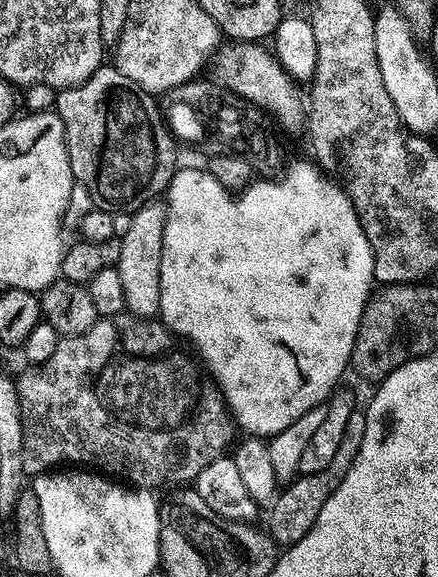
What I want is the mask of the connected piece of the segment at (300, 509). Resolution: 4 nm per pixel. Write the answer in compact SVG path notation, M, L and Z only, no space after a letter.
M355 411L348 419L348 427L344 427L344 439L340 439L340 448L336 450L332 463L328 463L328 467L324 467L324 471L307 473L290 481L273 498L272 504L269 506L271 509L268 532L279 546L289 547L295 545L297 541L304 539L304 535L308 535L308 531L314 526L320 515L320 507L324 507L324 503L328 503L328 499L344 479L348 467L356 459L356 451L360 451L360 443L364 439L365 426L365 412Z

